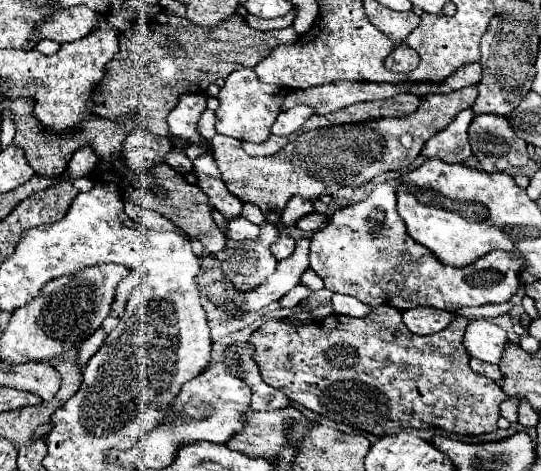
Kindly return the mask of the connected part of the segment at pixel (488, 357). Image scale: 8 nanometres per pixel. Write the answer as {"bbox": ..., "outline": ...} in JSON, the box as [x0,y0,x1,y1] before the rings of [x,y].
{"bbox":[464,320,508,364],"outline":[[[472,320],[464,332],[464,346],[468,356],[498,364],[504,344],[508,342],[506,332],[490,320]]]}

